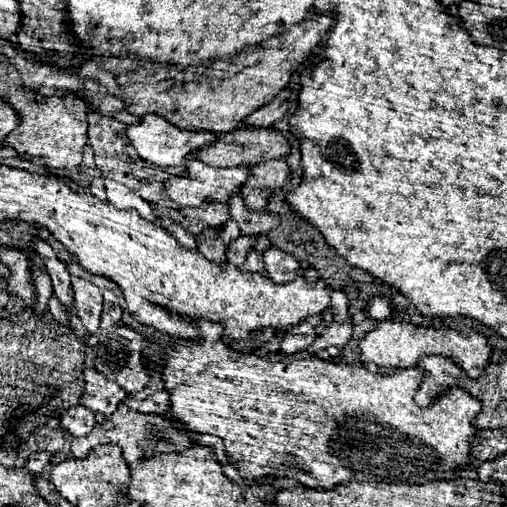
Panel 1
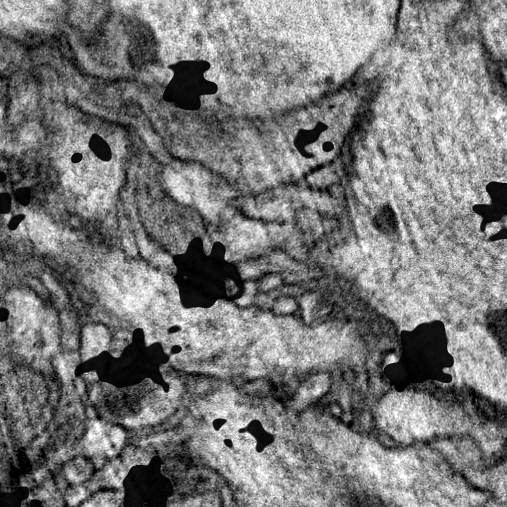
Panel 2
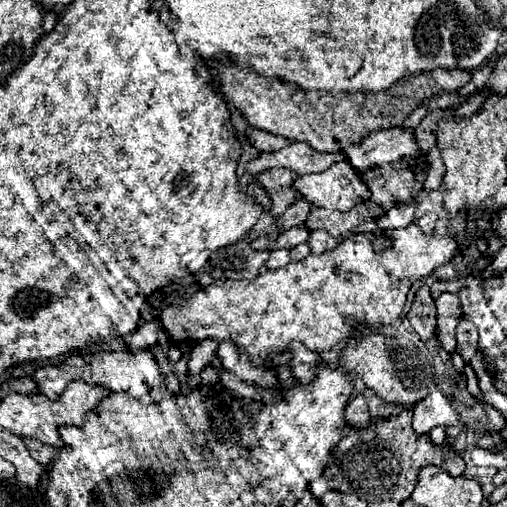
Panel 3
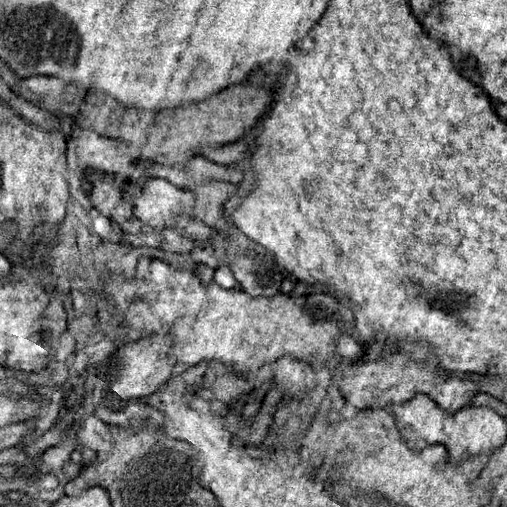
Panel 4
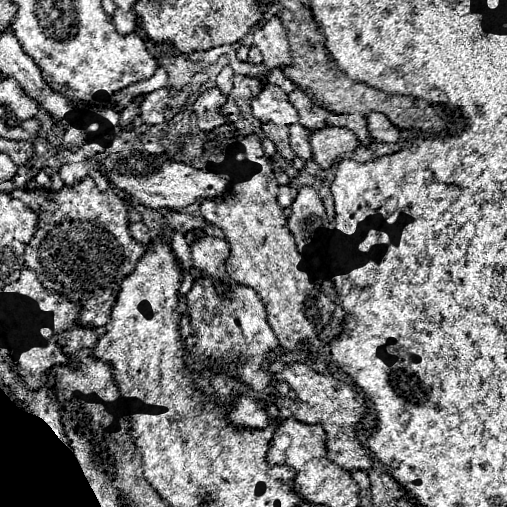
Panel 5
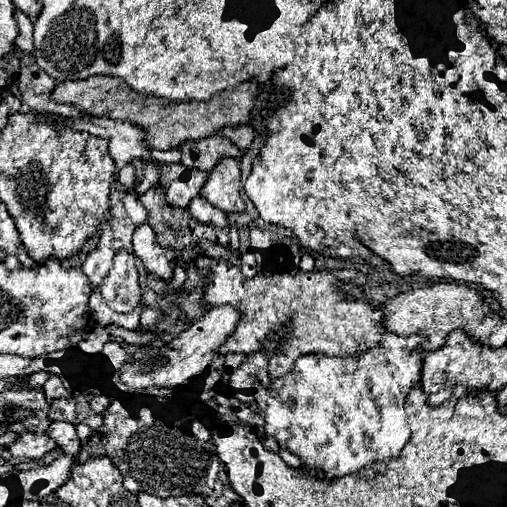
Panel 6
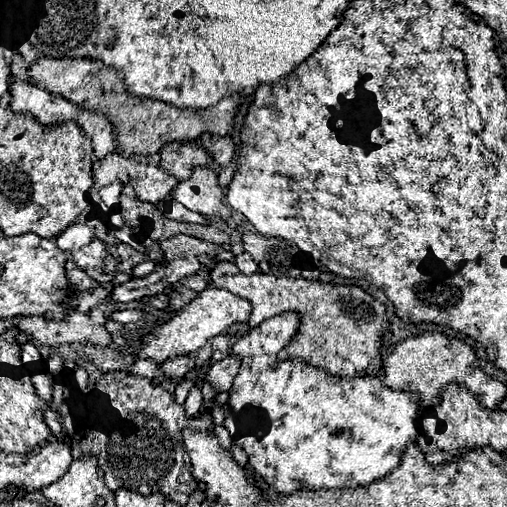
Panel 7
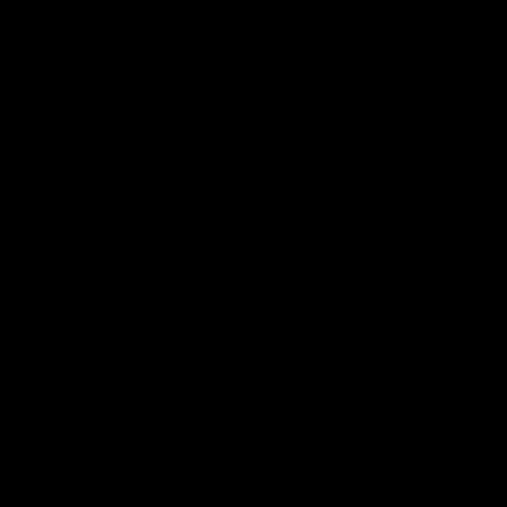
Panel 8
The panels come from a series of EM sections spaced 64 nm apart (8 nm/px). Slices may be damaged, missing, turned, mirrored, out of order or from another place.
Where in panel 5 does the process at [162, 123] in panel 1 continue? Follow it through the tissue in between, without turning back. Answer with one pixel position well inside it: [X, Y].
[271, 43]

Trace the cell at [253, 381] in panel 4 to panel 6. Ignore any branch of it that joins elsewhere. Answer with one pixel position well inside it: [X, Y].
[256, 370]

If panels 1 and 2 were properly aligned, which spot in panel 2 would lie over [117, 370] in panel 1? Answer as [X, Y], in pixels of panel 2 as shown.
[124, 413]

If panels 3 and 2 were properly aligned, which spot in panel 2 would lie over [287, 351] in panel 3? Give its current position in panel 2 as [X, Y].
[266, 386]

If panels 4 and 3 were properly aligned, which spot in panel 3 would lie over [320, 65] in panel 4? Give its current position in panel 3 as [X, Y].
[168, 56]

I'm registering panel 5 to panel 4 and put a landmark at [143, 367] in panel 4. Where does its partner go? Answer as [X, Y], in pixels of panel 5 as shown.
[164, 184]

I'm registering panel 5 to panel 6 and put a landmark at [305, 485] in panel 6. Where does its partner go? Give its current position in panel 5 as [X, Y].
[164, 358]

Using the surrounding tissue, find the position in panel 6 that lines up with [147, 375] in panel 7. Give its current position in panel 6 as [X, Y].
[164, 394]

